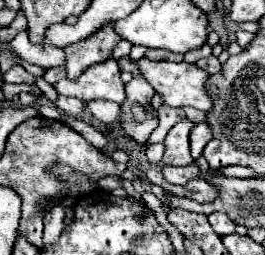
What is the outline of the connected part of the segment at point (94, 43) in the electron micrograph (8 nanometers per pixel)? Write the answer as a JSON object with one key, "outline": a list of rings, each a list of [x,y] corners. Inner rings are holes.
{"outline":[[[106,23],[100,31],[96,31],[88,39],[82,39],[74,45],[66,45],[64,53],[68,77],[76,79],[86,67],[106,61],[112,55],[112,49],[116,47],[118,41],[122,41],[122,37],[116,35],[112,23]]]}

